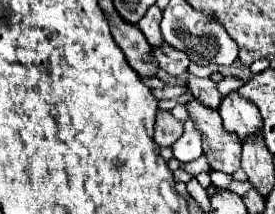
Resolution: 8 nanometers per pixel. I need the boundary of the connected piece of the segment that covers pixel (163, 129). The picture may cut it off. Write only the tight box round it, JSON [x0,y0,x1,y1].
[155,111,183,147]

